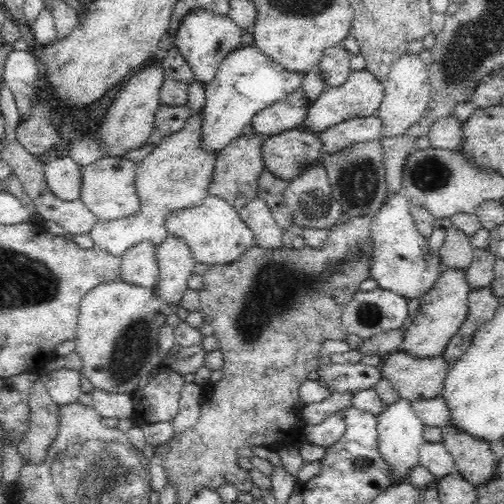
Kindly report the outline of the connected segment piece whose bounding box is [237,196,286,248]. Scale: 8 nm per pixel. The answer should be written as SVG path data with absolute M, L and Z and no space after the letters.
M258 196L249 200L242 208L237 210L246 225L254 231L256 242L264 248L280 248L282 243L282 235L286 230L282 229L276 219L270 205L264 198Z

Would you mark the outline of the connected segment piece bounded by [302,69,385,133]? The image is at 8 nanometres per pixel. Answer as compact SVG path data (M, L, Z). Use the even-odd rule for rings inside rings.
M366 69L352 71L348 80L337 88L328 88L316 101L311 102L308 108L308 116L304 120L304 127L320 133L327 128L336 126L346 120L354 118L366 118L376 115L385 96L385 88L371 72Z

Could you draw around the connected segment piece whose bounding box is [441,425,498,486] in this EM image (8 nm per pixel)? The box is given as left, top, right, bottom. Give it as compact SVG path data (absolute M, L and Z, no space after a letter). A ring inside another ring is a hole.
M447 425L441 430L442 444L453 456L455 468L466 480L478 486L495 476L498 459L490 443L456 426Z

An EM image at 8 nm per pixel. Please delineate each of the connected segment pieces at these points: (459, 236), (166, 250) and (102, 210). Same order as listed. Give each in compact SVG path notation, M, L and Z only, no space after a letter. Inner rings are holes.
M453 224L447 229L439 253L445 268L466 269L473 260L473 249L470 236Z
M168 233L157 244L156 261L160 274L154 286L155 295L176 308L189 289L188 278L194 273L196 259L192 249L184 238Z
M102 156L96 162L82 167L82 203L99 221L130 218L140 212L140 197L135 183L136 163L123 156Z

